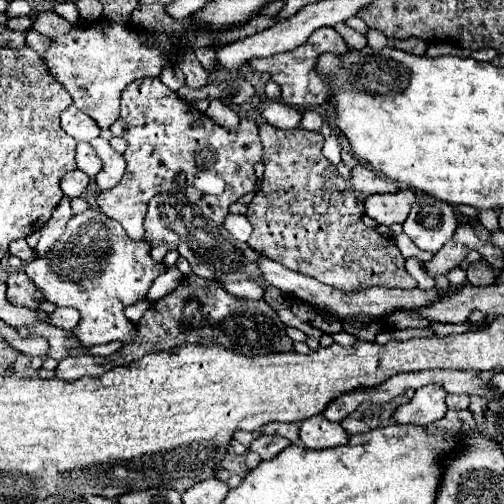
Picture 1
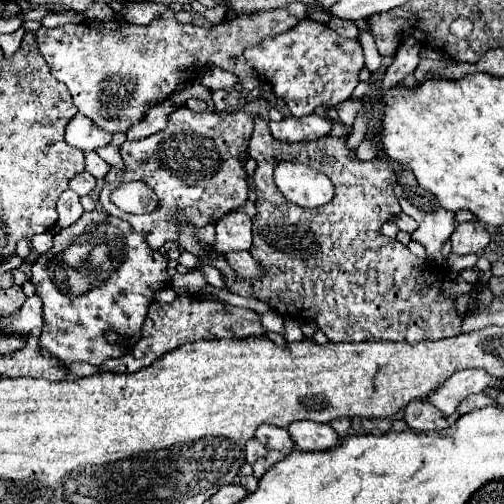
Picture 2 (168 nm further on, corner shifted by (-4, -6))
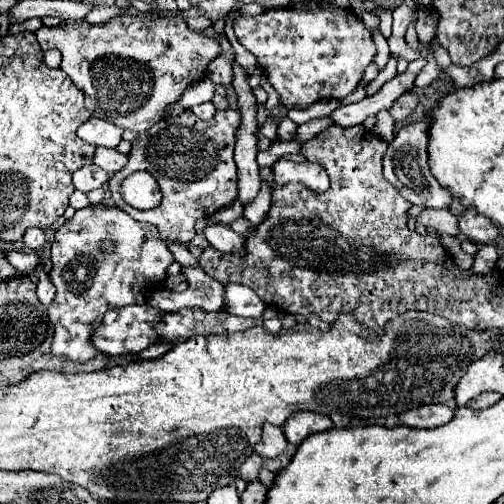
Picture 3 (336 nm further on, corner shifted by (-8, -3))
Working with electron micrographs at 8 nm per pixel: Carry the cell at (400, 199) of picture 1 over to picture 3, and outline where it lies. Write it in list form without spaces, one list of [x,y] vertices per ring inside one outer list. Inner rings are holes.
[[[424,209],[418,217],[416,217],[418,225],[424,225],[428,229],[434,229],[438,233],[446,233],[446,235],[456,235],[458,233],[458,219],[448,211],[448,209]]]

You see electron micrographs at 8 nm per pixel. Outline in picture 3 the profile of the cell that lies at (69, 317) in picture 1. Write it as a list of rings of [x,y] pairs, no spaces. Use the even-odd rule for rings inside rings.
[[[40,271],[36,295],[38,295],[40,303],[44,303],[44,307],[48,307],[52,303],[52,299],[54,299],[54,287],[50,285],[50,279],[48,279],[48,275],[44,271]]]

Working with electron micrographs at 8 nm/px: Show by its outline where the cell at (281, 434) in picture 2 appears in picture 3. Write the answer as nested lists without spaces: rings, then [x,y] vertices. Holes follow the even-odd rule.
[[[264,423],[262,439],[256,443],[254,451],[260,457],[280,457],[286,451],[286,445],[288,445],[288,441],[284,437],[282,427],[274,427],[270,423]]]

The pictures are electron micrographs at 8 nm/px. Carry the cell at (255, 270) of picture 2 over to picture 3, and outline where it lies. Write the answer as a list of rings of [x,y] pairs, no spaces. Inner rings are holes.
[[[210,225],[204,229],[204,237],[210,241],[210,245],[222,253],[236,253],[244,247],[244,237],[228,229],[226,225]]]

